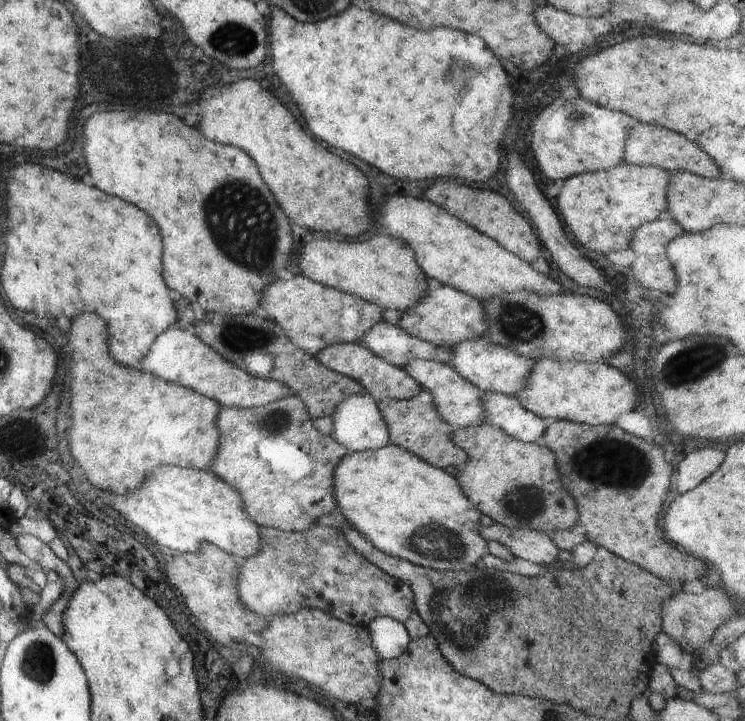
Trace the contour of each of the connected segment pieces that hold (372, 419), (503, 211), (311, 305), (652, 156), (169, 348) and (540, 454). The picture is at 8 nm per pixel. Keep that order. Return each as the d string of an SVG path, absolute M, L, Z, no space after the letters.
M368 394L346 396L336 407L331 416L334 421L331 438L344 446L348 452L375 450L389 442L389 431L385 426L382 414L378 411L377 402Z
M438 180L428 190L424 190L424 196L430 202L434 202L434 204L442 206L444 210L448 210L450 214L458 216L462 222L470 224L472 228L484 232L486 236L490 236L492 240L496 240L500 246L506 248L508 252L512 252L512 255L518 256L521 260L531 263L541 256L538 240L536 240L530 224L498 192L482 190L482 188L472 188L472 186L450 182L450 180L448 182Z
M294 276L290 280L276 280L270 282L264 290L262 290L262 298L260 298L260 306L268 314L268 320L278 324L284 335L301 350L315 357L327 345L337 343L362 343L362 336L379 321L383 320L380 309L376 304L360 299L358 296L344 294L338 292L334 288L316 284L312 280L308 280L306 276Z
M638 122L630 130L626 146L624 146L624 154L626 154L626 158L624 158L626 162L638 164L638 166L660 166L664 170L686 170L686 172L706 176L706 178L718 178L720 176L720 172L718 172L716 164L710 160L710 156L706 152L702 152L694 142L686 140L678 132L658 128L658 126L650 126L650 124Z
M177 323L156 337L148 356L142 358L140 366L158 378L164 378L166 382L190 388L197 394L214 400L220 406L250 409L285 398L287 395L294 395L283 383L273 379L252 377L243 372L201 342L194 334L181 330Z
M485 420L474 427L455 428L449 438L453 444L460 446L460 449L464 448L464 452L468 454L468 462L458 480L462 482L460 488L464 490L468 501L475 505L482 515L507 528L527 527L546 534L567 530L578 524L579 517L574 508L574 500L560 484L555 457L547 447L539 446L537 442L524 443L514 440L506 432L500 431Z

